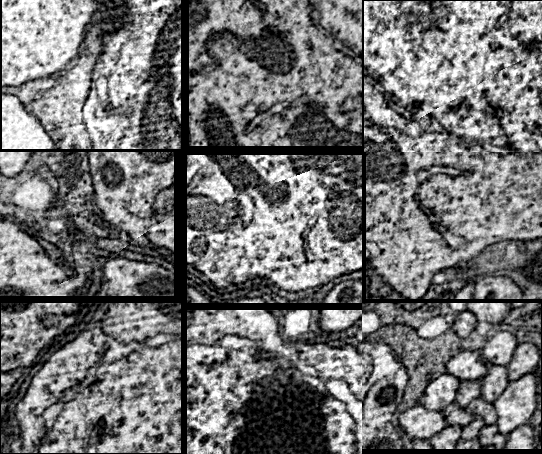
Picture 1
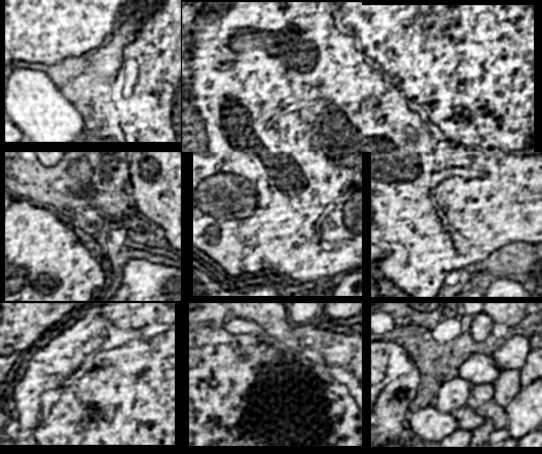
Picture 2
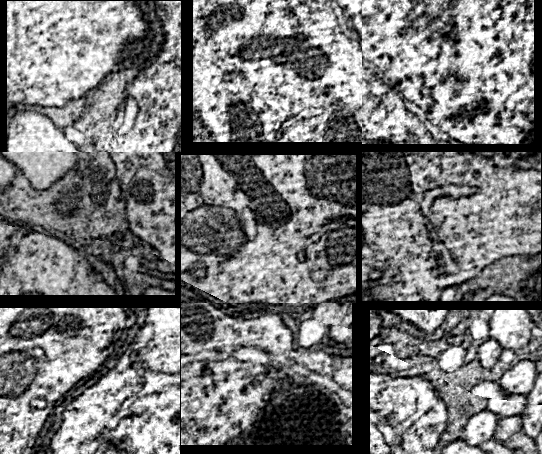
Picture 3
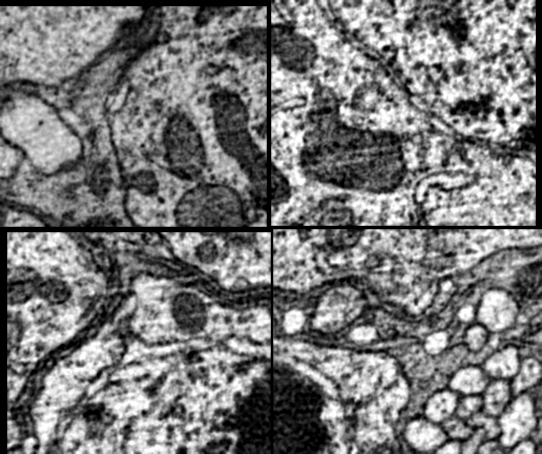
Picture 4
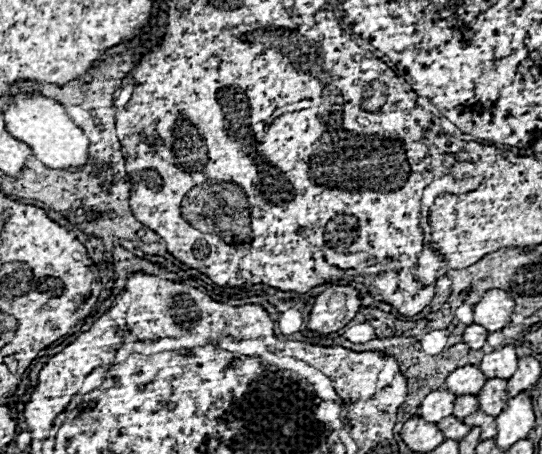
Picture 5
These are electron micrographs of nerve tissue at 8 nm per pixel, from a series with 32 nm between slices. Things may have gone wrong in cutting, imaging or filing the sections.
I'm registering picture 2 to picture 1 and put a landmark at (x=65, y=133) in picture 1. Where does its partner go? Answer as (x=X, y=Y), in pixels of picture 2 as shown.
(x=94, y=110)

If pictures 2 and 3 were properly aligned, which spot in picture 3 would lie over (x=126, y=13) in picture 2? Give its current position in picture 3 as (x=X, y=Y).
(x=124, y=50)

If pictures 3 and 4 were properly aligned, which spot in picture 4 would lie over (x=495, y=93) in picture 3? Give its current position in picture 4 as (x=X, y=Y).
(x=499, y=90)

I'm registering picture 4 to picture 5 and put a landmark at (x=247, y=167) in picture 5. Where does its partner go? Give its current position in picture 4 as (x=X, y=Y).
(x=242, y=173)

